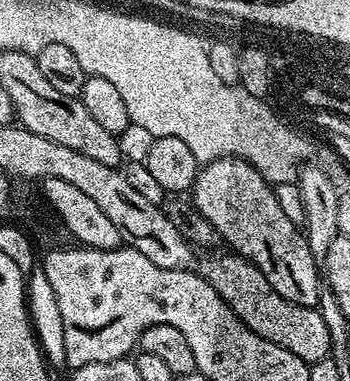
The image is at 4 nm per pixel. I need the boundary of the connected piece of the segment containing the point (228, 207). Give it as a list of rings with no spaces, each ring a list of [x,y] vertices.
[[[222,156],[219,160],[212,160],[197,171],[196,180],[190,189],[190,199],[202,214],[202,218],[206,218],[210,226],[214,226],[221,241],[237,256],[246,258],[254,266],[258,266],[258,270],[266,274],[266,282],[270,282],[270,286],[274,286],[274,290],[278,290],[282,298],[298,306],[317,307],[322,283],[321,267],[311,253],[305,233],[294,222],[290,222],[282,206],[278,206],[275,187],[264,179],[255,166],[238,156]]]

